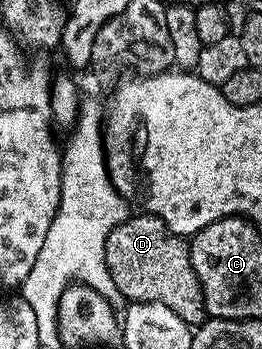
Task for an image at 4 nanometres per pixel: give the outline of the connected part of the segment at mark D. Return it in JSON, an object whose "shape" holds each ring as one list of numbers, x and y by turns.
{"shape":[[130,215,107,238,105,265,109,267,115,286,130,301,163,302,167,310,175,310,190,326,205,323,207,313,199,278,191,266,188,243,174,236,158,216]]}

